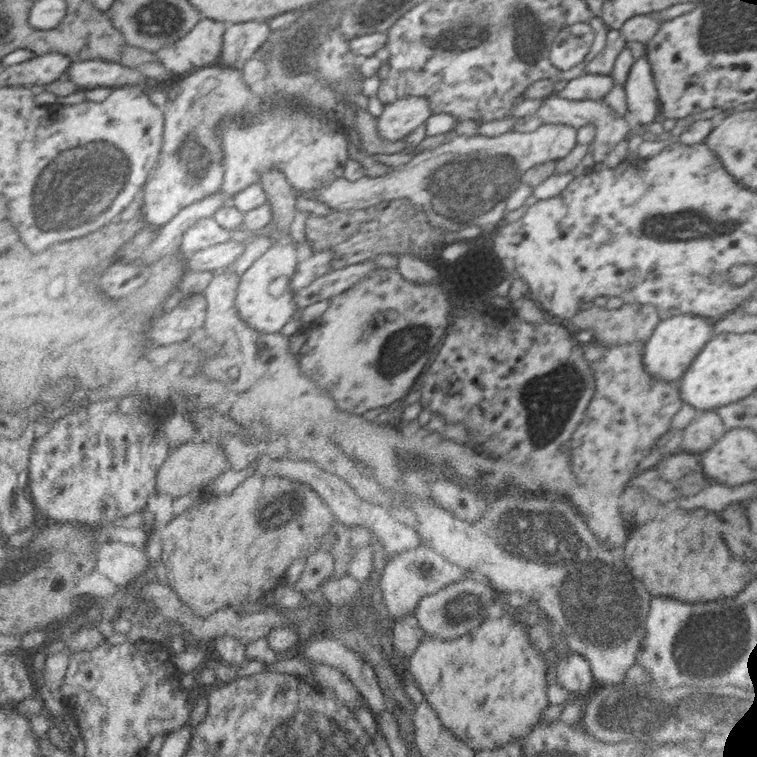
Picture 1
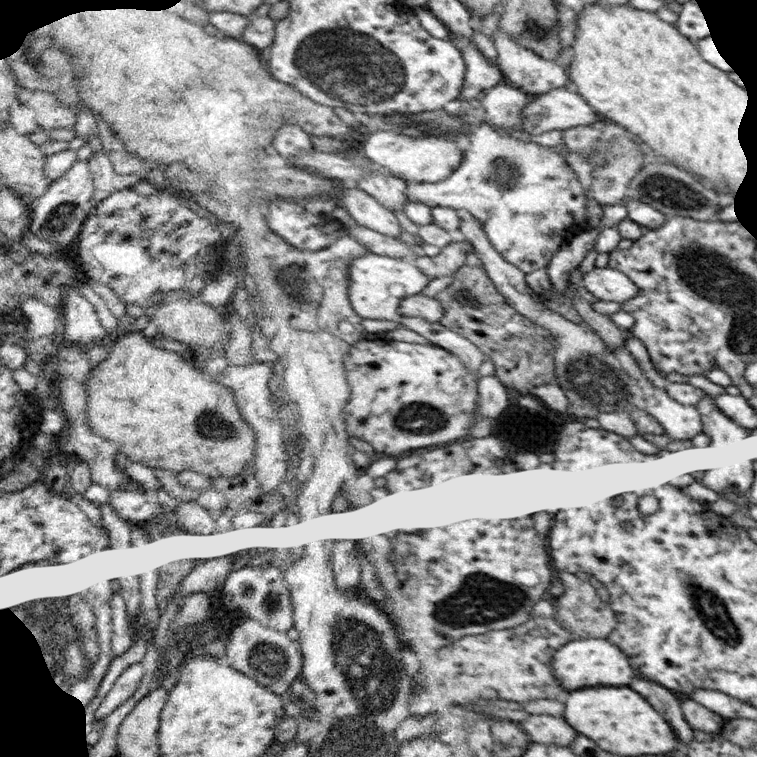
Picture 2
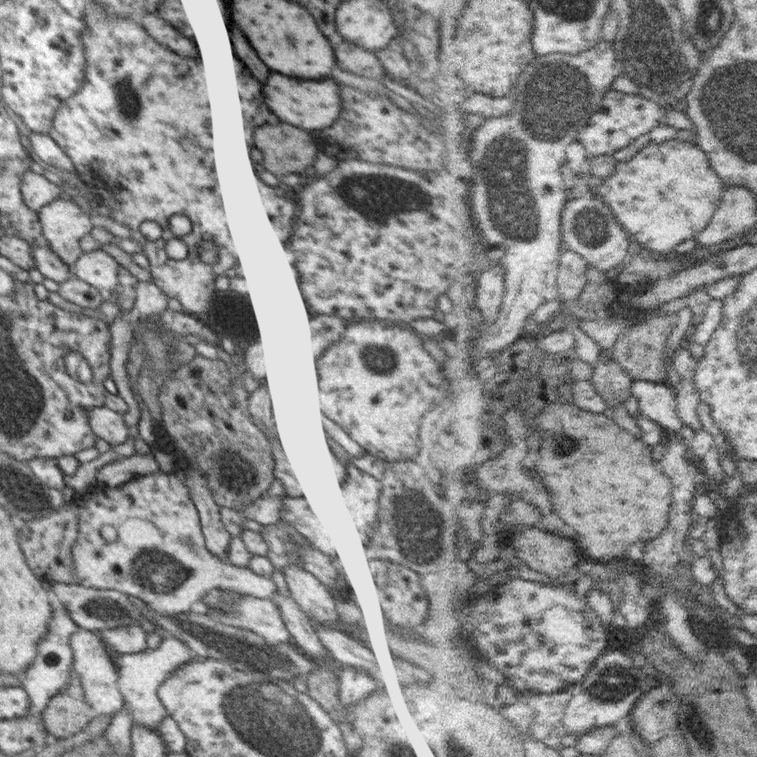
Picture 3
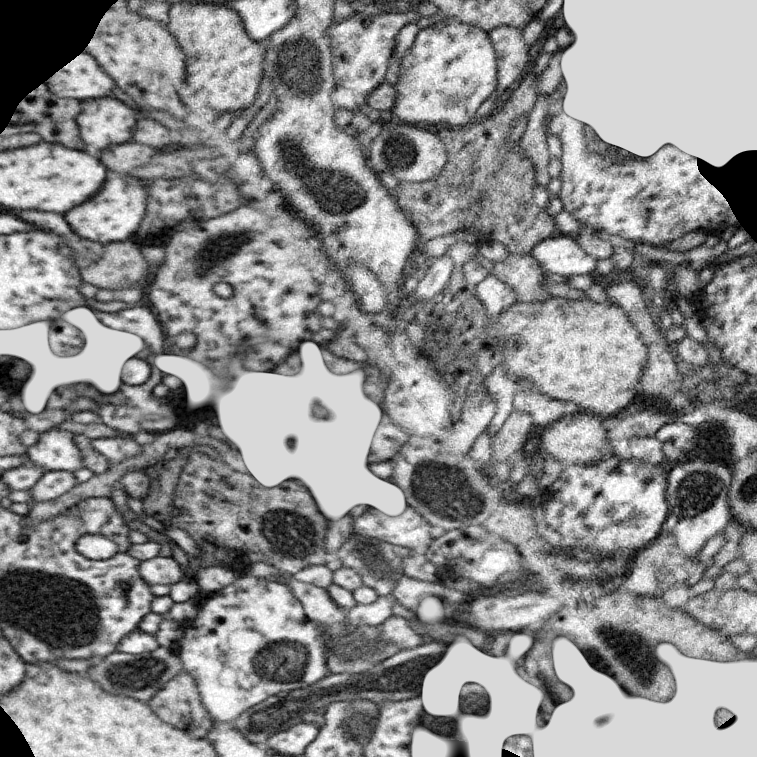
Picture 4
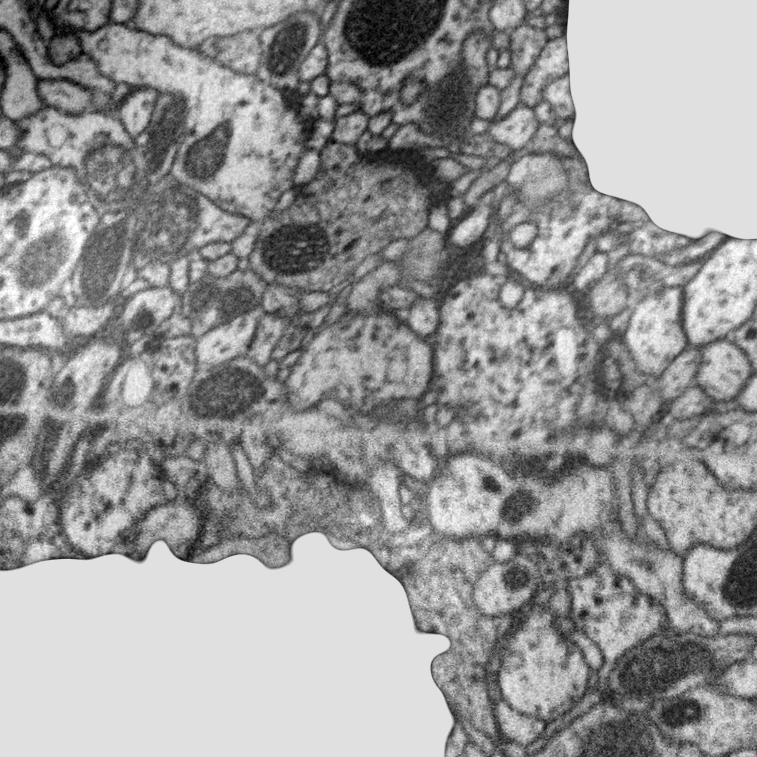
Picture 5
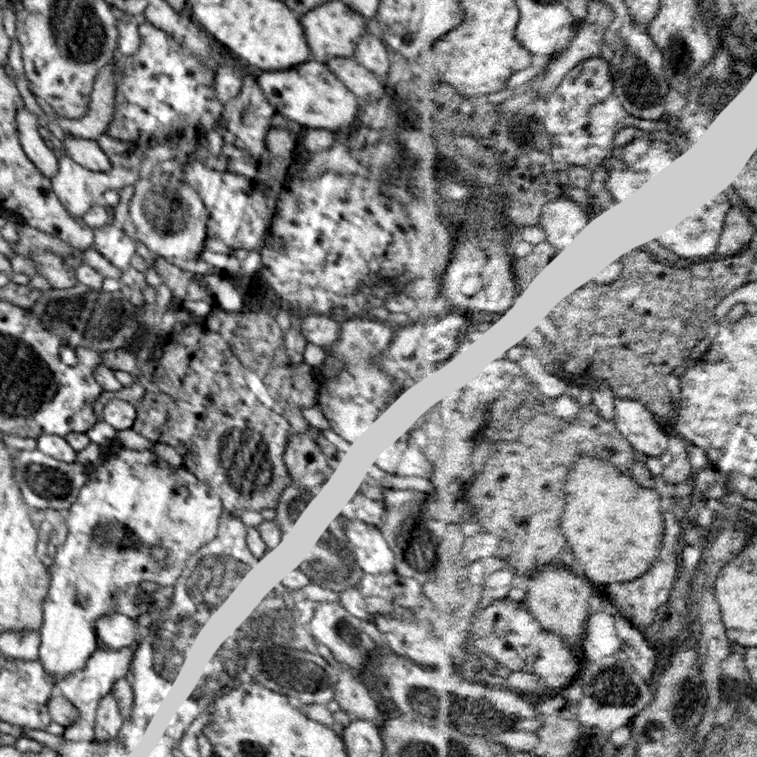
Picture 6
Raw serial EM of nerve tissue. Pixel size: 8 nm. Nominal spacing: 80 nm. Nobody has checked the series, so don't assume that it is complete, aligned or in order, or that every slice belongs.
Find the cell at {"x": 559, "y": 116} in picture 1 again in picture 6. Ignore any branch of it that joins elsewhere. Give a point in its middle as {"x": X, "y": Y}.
{"x": 77, "y": 188}

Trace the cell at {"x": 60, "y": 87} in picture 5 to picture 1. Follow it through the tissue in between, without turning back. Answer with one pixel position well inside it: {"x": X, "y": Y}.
{"x": 202, "y": 46}

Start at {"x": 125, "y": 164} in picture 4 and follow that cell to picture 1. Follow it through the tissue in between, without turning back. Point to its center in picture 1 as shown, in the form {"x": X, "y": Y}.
{"x": 705, "y": 431}

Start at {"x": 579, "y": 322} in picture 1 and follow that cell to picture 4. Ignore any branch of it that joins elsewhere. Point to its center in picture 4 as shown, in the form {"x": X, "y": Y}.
{"x": 122, "y": 264}

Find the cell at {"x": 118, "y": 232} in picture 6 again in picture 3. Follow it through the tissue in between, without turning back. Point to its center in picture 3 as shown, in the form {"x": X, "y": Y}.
{"x": 98, "y": 268}

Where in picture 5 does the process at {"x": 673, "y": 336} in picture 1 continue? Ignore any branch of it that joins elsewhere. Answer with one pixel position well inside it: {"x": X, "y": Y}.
{"x": 653, "y": 337}

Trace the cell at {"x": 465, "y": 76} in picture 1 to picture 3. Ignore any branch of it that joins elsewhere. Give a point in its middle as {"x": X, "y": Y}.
{"x": 9, "y": 351}

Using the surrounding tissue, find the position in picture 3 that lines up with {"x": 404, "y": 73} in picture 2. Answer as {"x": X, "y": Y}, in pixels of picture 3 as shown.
{"x": 219, "y": 696}

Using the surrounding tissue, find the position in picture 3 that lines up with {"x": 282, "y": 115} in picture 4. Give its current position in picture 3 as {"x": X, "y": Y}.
{"x": 515, "y": 126}

